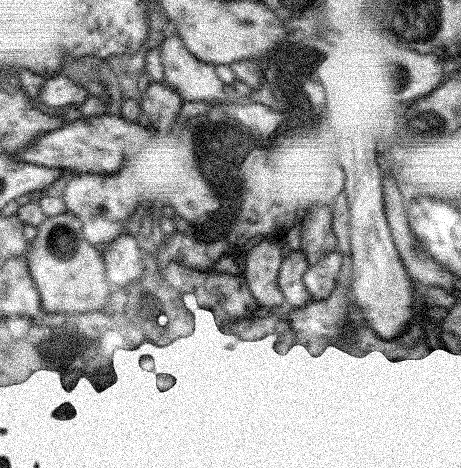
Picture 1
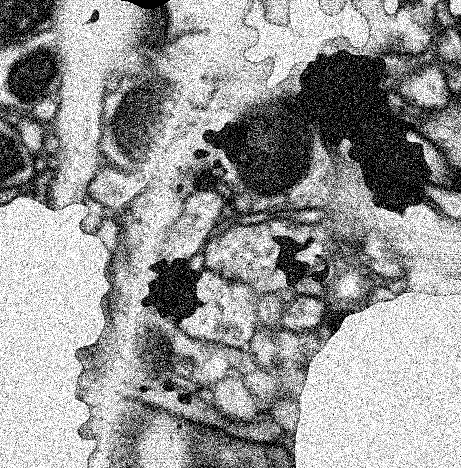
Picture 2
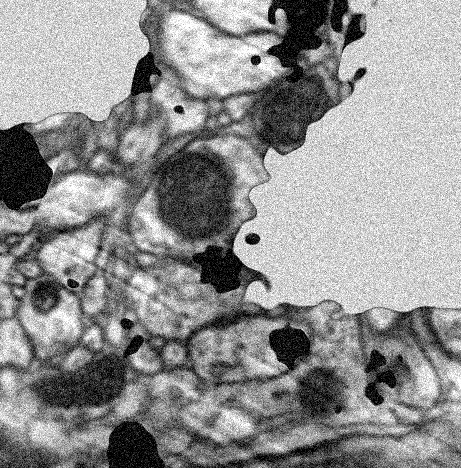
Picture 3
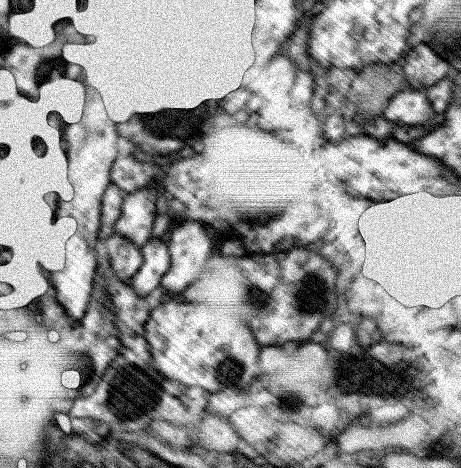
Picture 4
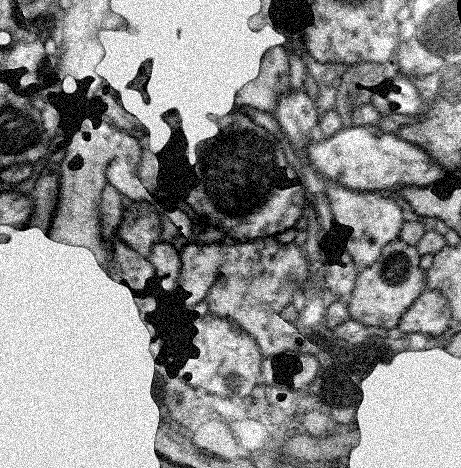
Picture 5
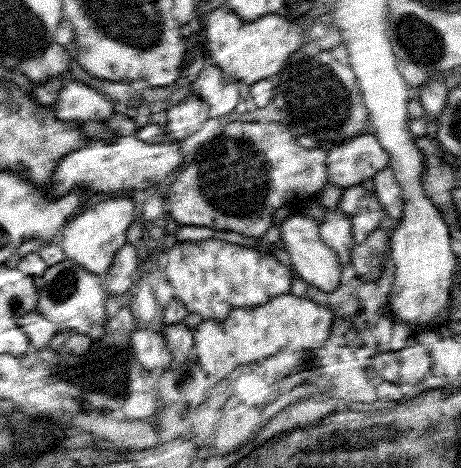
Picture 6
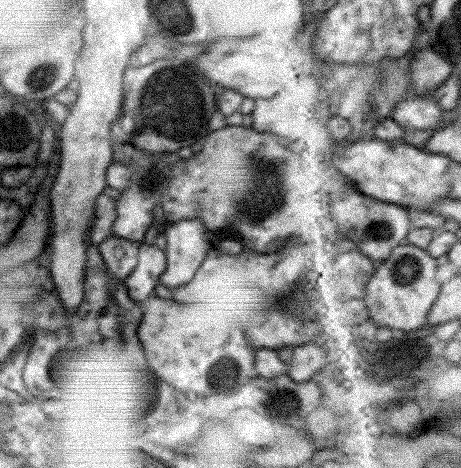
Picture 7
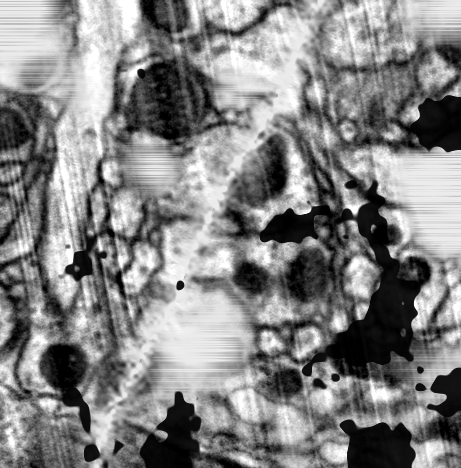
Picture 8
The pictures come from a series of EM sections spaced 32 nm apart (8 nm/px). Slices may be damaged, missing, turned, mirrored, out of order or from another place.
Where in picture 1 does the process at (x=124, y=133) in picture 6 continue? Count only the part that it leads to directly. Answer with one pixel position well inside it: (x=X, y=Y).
(x=94, y=105)

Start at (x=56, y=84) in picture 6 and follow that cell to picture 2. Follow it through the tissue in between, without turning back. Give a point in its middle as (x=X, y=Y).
(x=460, y=79)

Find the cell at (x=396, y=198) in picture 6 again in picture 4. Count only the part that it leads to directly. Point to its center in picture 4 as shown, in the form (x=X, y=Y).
(x=112, y=201)

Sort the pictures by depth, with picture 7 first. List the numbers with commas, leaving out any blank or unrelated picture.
7, 8, 4, 1, 5, 3, 2, 6

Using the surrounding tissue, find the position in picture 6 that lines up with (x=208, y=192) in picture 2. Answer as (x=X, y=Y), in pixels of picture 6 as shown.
(x=295, y=216)

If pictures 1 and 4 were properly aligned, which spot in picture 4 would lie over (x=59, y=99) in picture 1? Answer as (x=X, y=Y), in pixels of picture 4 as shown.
(x=409, y=114)

